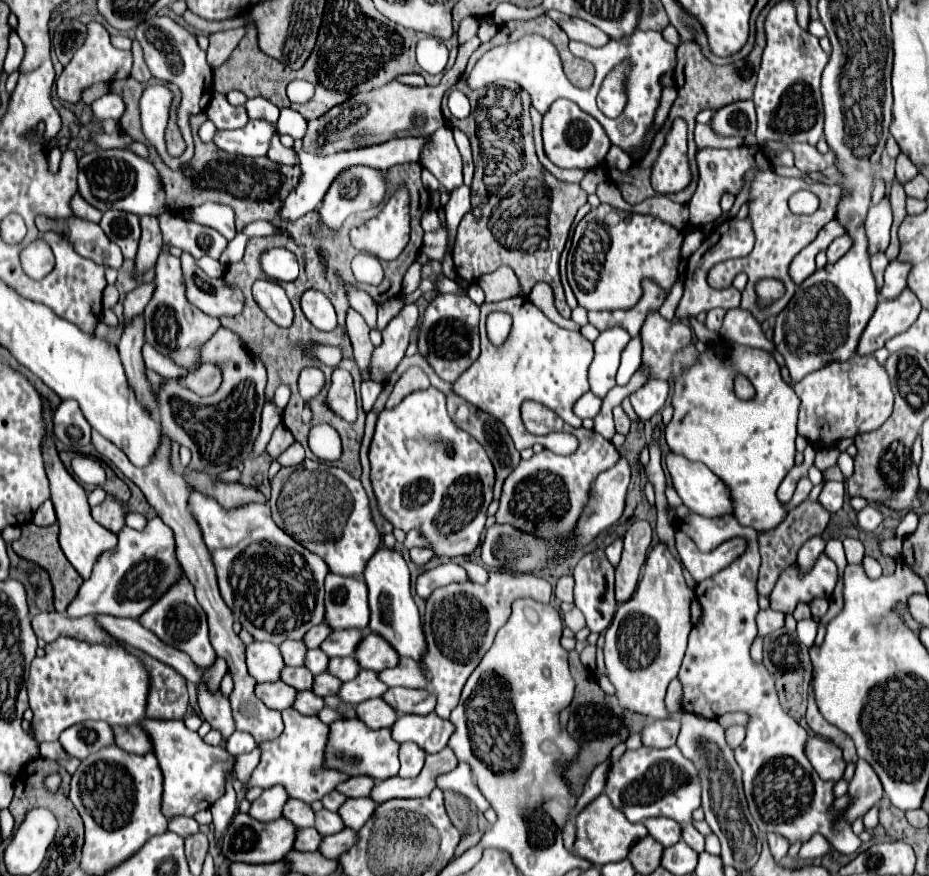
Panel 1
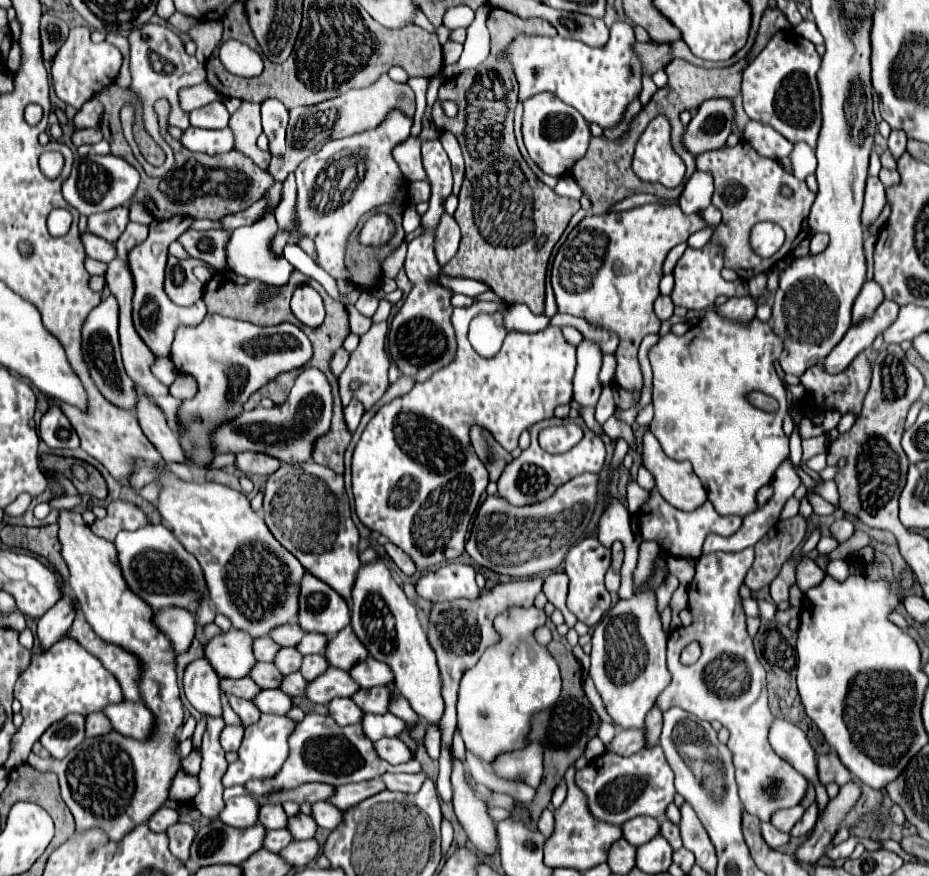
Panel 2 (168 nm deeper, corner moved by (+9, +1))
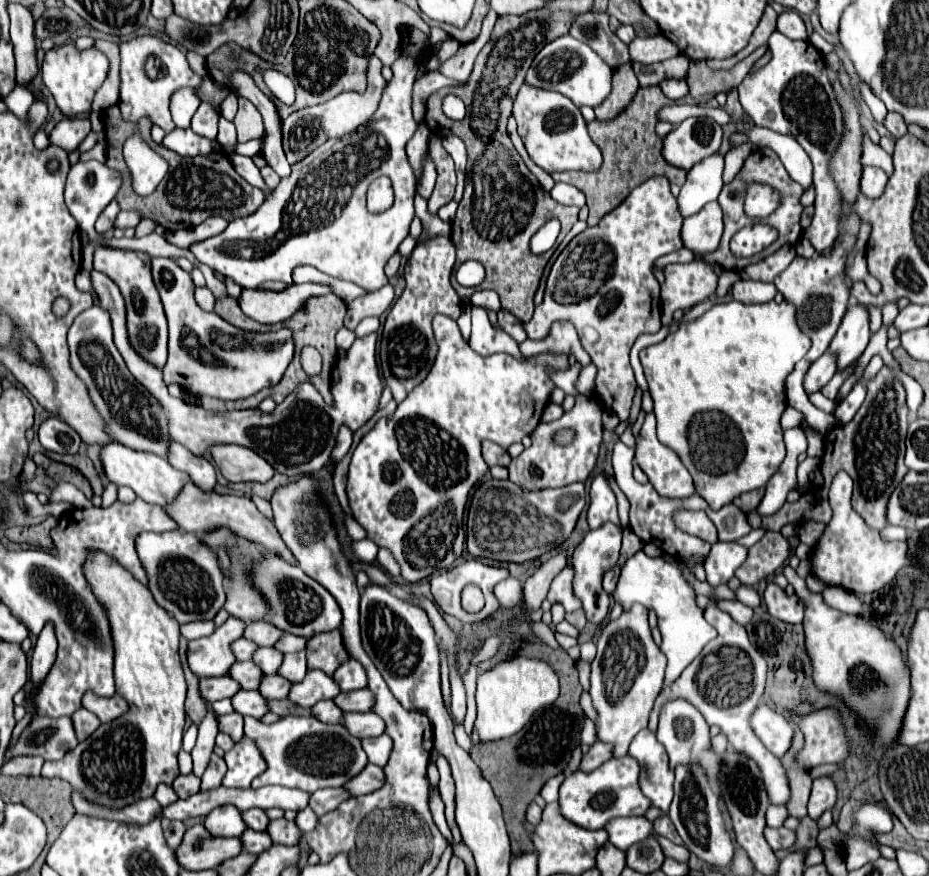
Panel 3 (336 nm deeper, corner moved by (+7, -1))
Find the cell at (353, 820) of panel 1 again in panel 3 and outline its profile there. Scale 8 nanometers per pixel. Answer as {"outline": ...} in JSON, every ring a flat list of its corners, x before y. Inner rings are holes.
{"outline":[[305,808,305,810,297,812,295,824,297,824,297,828,301,828,301,832,309,832,317,826,317,816,313,816,313,812,309,812,309,808]]}

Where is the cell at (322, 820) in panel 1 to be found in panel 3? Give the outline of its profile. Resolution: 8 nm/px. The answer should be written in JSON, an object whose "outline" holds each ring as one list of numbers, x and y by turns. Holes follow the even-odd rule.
{"outline":[[285,818,271,820,267,824,265,832,269,832,273,844,285,844,285,846,295,846,299,842,299,836,301,836,301,830,293,822,289,822]]}

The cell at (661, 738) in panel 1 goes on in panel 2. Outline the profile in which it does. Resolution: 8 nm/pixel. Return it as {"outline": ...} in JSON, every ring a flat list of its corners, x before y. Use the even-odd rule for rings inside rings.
{"outline":[[629,728,617,732,611,744,607,744,607,752,619,754,619,756,631,756,647,746,647,736,645,728]]}

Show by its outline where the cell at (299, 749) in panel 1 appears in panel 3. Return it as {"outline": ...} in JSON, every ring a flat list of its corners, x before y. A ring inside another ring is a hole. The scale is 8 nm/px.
{"outline":[[245,736,241,744,235,744,229,752,225,752,227,774,223,778,223,786,227,788,249,788,253,778,265,772,265,760,257,746]]}

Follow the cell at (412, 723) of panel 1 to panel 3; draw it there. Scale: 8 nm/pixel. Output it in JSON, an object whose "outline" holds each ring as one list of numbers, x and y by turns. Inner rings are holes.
{"outline":[[345,712,343,722,347,732,351,732,357,738,371,738,371,736,379,736,385,730,385,722,373,714,373,712]]}

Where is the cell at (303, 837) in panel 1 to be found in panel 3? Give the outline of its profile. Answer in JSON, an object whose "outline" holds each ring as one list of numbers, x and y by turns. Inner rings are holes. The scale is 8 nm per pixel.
{"outline":[[247,828,241,834,241,844,243,844,243,852,257,856,259,852,265,852,265,848,269,848,269,844,273,844,273,842,269,840,267,832,253,832]]}

